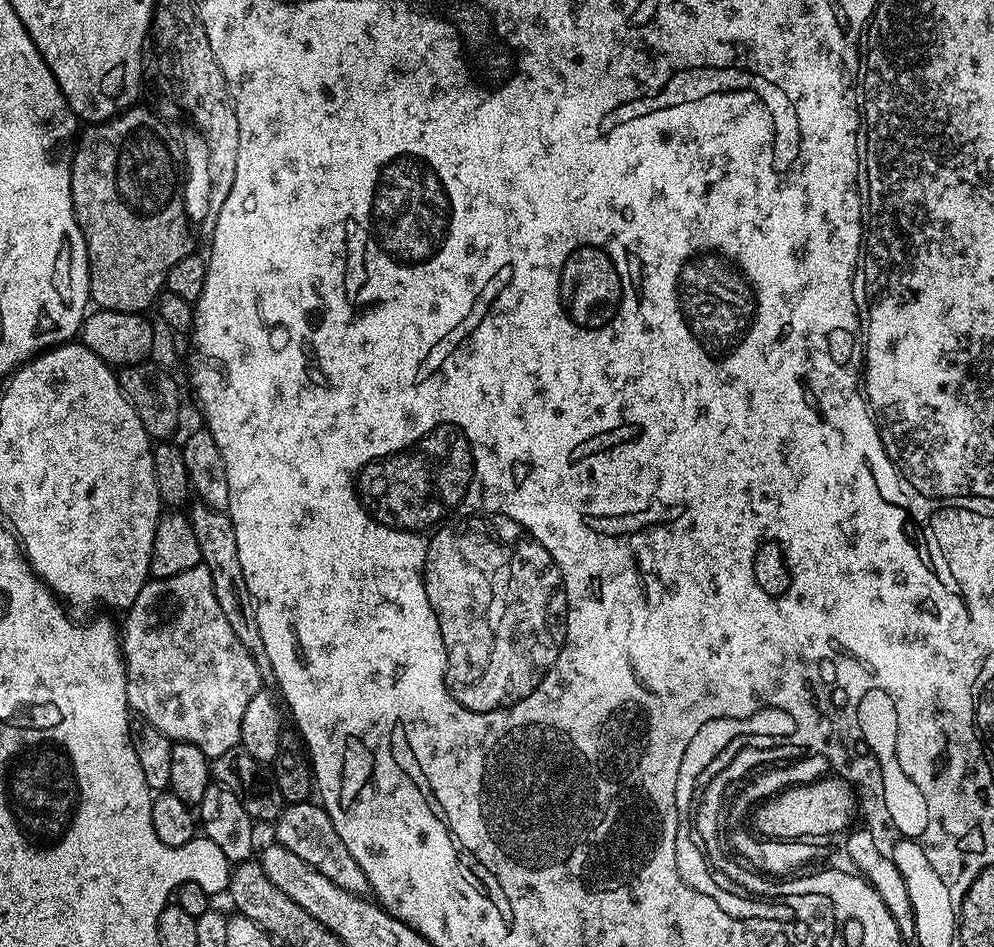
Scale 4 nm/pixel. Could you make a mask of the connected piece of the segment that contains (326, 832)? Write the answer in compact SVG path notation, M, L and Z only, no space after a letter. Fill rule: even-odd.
M319 803L287 805L279 818L274 821L274 828L276 828L275 843L283 846L290 854L296 854L302 862L330 878L330 882L334 882L342 890L353 894L364 894L369 891L366 874L360 869L350 850L346 850L342 838L338 838L338 830L334 830L328 813Z

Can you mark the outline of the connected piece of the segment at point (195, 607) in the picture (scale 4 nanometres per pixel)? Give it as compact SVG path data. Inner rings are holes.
M202 562L190 570L182 570L182 574L172 576L168 581L149 579L148 583L142 586L138 598L134 598L134 602L126 610L125 616L128 617L124 620L124 628L122 624L122 651L124 653L124 673L128 679L126 694L128 695L129 709L137 717L148 720L155 728L162 730L162 734L166 734L169 740L193 744L207 758L221 756L226 754L226 750L237 747L242 730L242 714L246 714L246 706L250 706L250 698L254 698L254 694L261 691L262 681L254 658L246 650L246 646L242 646L242 642L238 642L238 634L234 634L234 630L230 630L230 622L226 622L226 614L222 614L222 606L218 606L218 598L212 589L212 579L208 567Z

